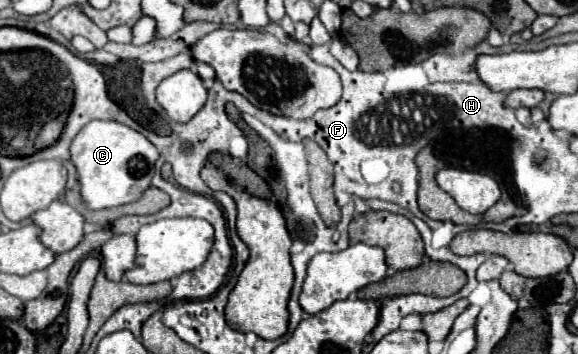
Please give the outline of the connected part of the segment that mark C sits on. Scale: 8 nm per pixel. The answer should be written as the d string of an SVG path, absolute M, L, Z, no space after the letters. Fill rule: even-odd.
M92 120L86 124L70 146L72 162L82 184L82 200L92 210L114 208L138 200L150 186L154 162L158 160L156 146L134 128L114 120Z

